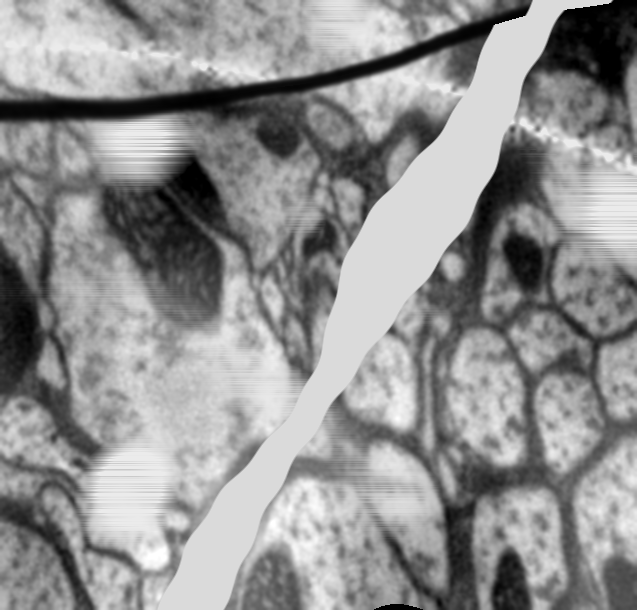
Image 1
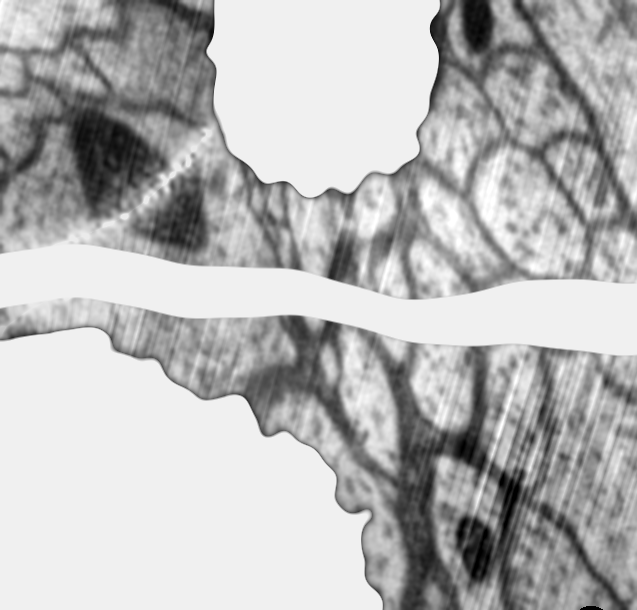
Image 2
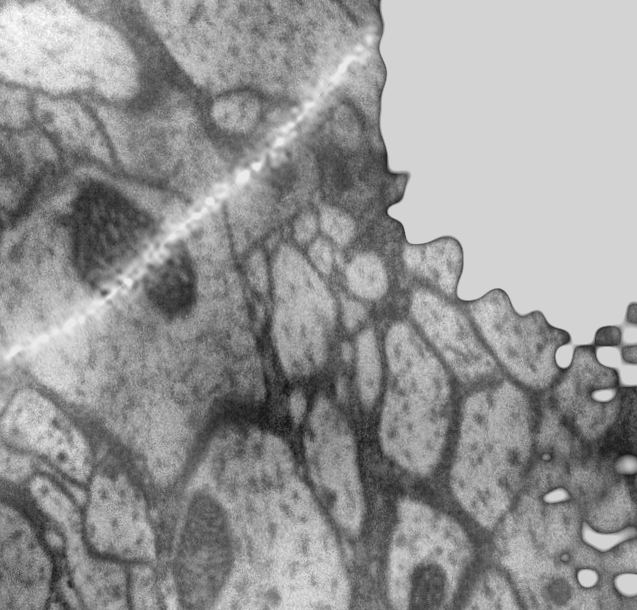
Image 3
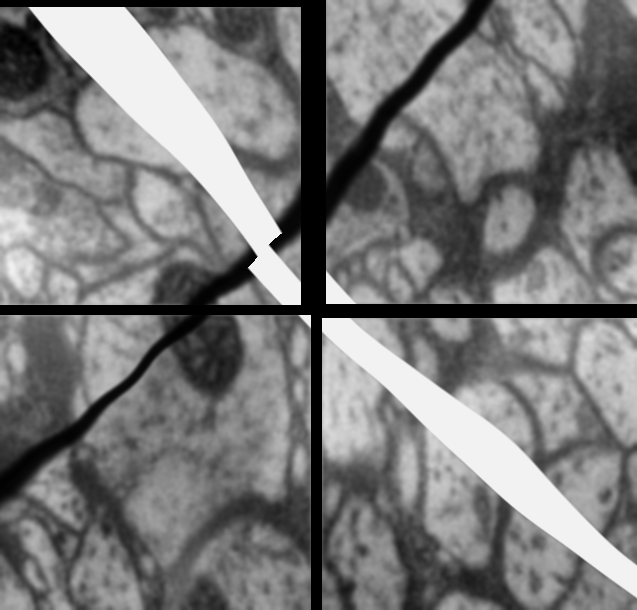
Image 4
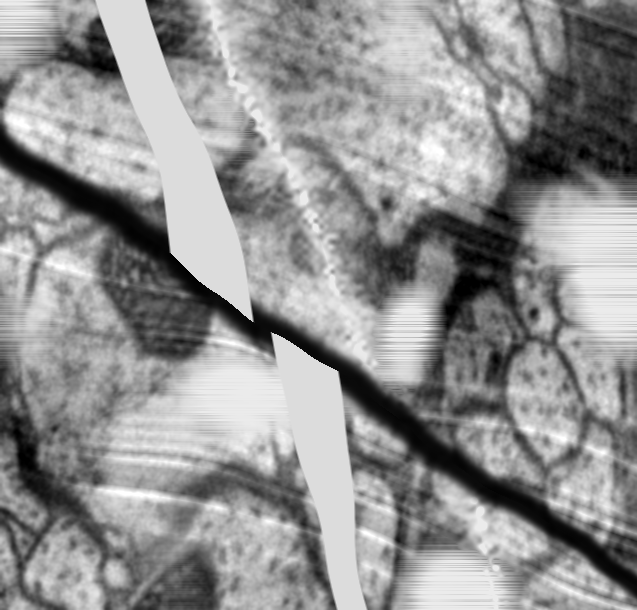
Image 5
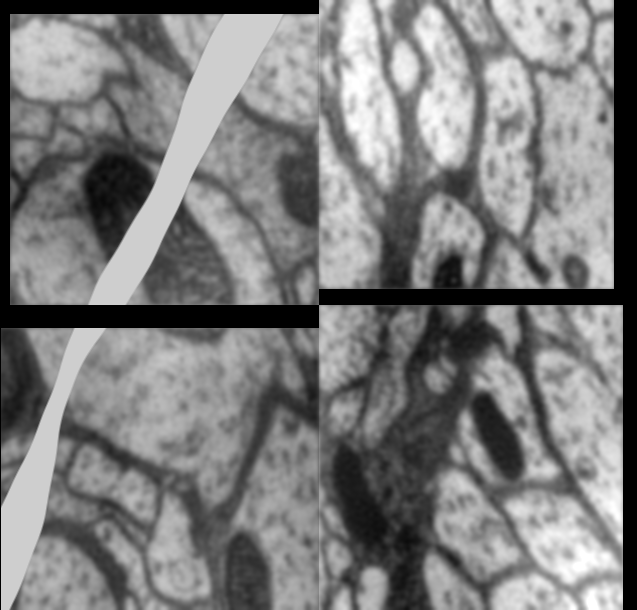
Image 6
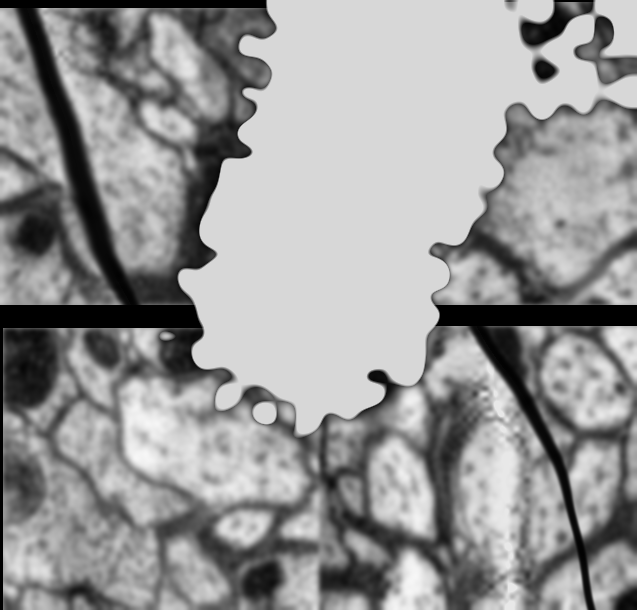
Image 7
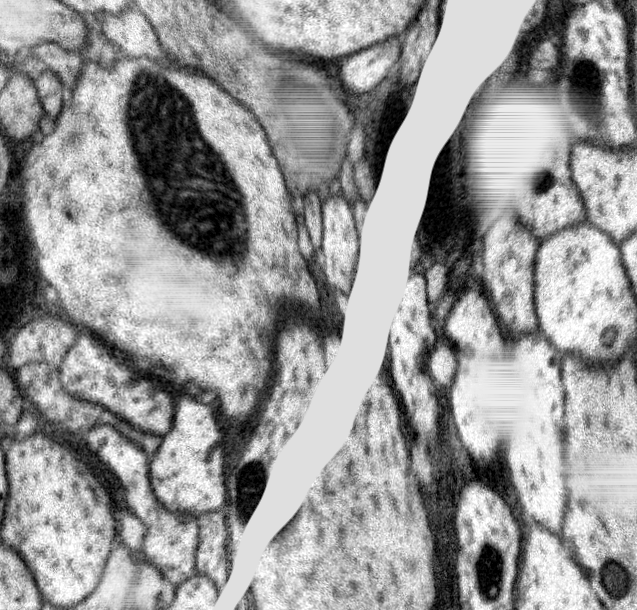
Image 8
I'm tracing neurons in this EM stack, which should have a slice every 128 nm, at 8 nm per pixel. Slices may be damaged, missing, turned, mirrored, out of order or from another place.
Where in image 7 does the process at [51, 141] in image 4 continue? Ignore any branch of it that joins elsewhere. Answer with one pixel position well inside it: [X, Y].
[84, 436]

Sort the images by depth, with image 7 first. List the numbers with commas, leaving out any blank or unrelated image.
7, 1, 5, 4, 3, 2, 6, 8

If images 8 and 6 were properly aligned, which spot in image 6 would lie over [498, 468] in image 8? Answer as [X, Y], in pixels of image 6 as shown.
[459, 166]

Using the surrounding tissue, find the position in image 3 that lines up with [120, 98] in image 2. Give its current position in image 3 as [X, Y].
[107, 145]

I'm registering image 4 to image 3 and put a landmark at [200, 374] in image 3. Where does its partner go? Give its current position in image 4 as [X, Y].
[223, 435]

